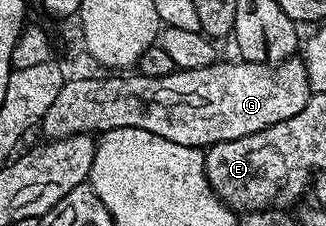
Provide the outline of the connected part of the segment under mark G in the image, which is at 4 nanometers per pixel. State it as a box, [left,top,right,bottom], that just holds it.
[39,56,310,148]

